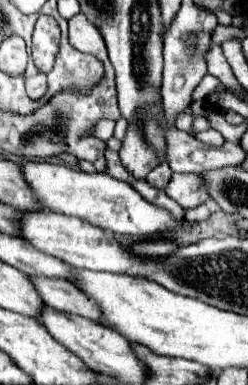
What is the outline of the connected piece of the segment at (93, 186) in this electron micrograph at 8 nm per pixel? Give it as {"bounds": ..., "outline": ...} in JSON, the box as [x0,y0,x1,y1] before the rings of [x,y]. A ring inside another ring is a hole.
{"bounds":[22,162,188,238],"outline":[[[26,162],[22,170],[26,176],[26,182],[32,186],[38,202],[46,210],[82,218],[114,234],[146,238],[152,234],[178,230],[180,226],[188,224],[186,218],[182,220],[174,218],[168,210],[144,200],[130,184],[120,182],[108,174],[98,174],[98,172],[86,174],[80,170],[68,168],[64,164],[50,164],[50,162]]]}

